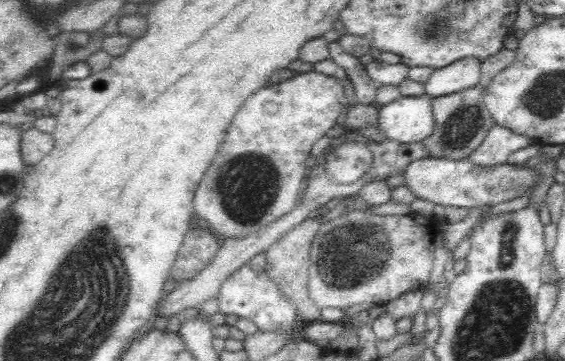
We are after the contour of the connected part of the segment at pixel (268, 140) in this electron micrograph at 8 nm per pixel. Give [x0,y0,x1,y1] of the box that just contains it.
[195,70,348,242]

